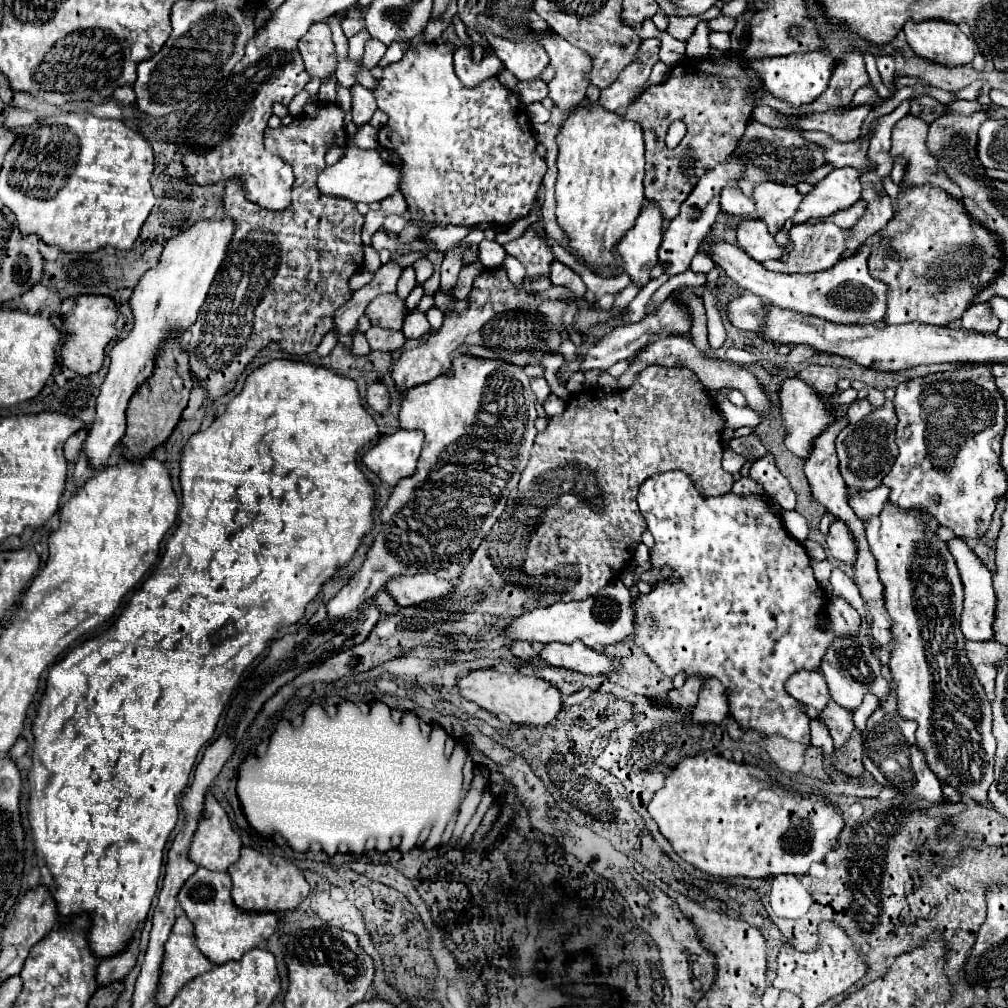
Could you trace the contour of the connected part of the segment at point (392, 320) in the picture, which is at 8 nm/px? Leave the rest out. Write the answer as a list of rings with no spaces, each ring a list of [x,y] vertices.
[[[396,294],[376,296],[366,306],[366,316],[370,318],[372,326],[380,326],[380,328],[388,328],[388,330],[400,330],[404,316],[406,316],[404,302]]]

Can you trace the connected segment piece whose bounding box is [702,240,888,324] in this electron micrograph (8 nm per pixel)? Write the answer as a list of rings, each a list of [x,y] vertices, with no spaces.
[[[702,240],[702,250],[740,288],[750,290],[764,300],[770,300],[770,304],[778,304],[782,308],[794,308],[794,312],[818,316],[822,320],[834,320],[836,324],[880,324],[884,320],[888,288],[880,280],[874,280],[868,274],[866,252],[862,252],[862,248],[858,248],[852,256],[838,260],[838,264],[832,266],[830,270],[816,274],[770,272],[762,264],[752,260],[746,252],[742,252],[742,248],[728,242]]]

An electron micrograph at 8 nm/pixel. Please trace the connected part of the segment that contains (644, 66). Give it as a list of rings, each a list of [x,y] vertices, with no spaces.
[[[660,38],[642,40],[636,54],[640,58],[630,62],[626,70],[618,76],[618,80],[610,88],[604,88],[600,92],[598,104],[610,112],[624,112],[630,106],[632,98],[646,84],[650,70],[654,66],[654,56],[658,56],[658,50],[660,50]]]

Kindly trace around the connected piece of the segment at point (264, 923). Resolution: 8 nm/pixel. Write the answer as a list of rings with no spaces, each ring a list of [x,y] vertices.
[[[198,868],[178,892],[178,902],[194,926],[196,948],[218,966],[230,960],[240,960],[252,948],[262,946],[278,926],[278,918],[272,912],[244,912],[236,908],[230,898],[230,888],[232,884],[228,872]]]

